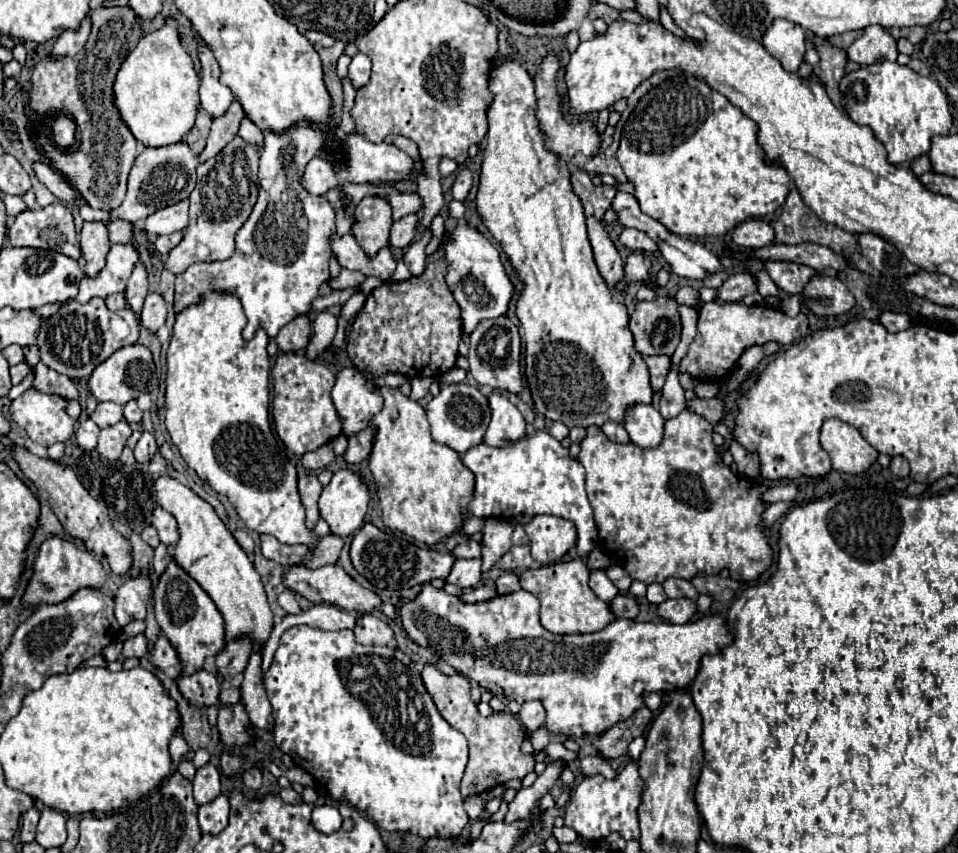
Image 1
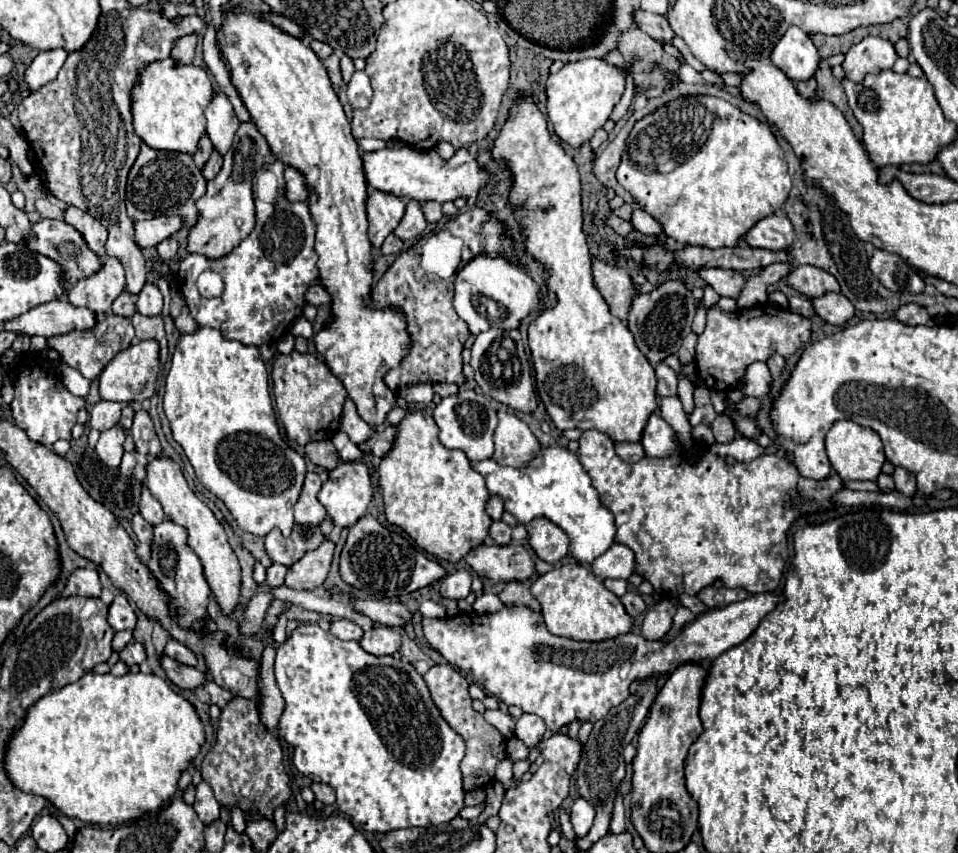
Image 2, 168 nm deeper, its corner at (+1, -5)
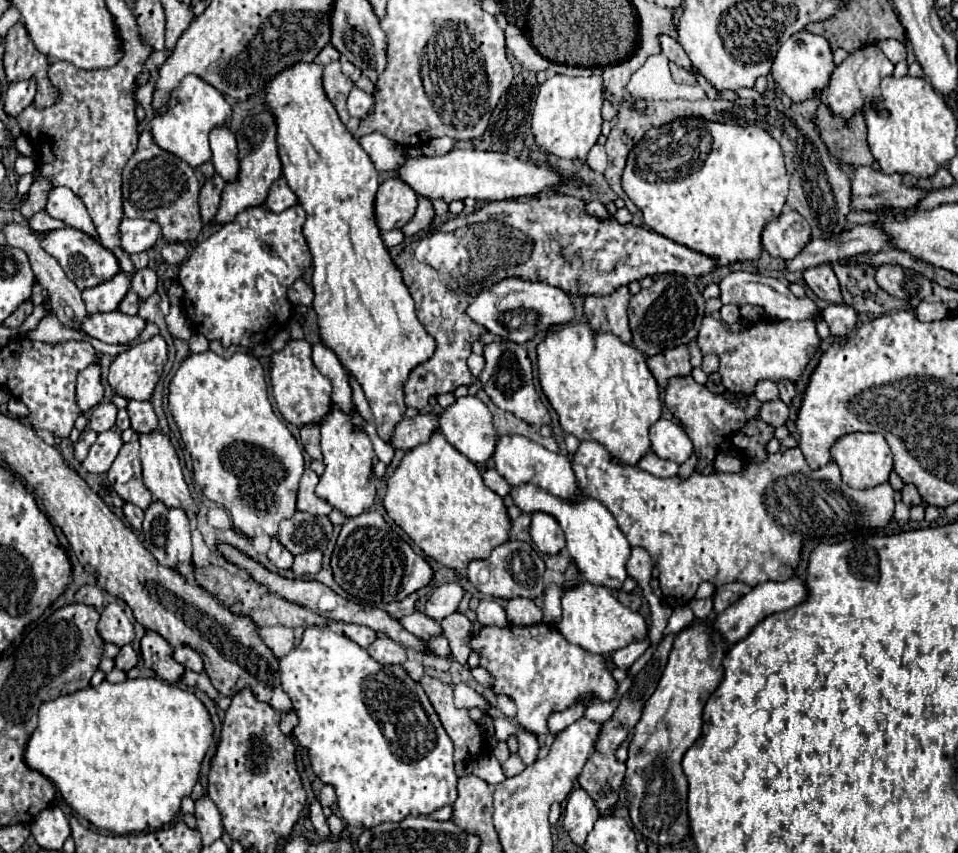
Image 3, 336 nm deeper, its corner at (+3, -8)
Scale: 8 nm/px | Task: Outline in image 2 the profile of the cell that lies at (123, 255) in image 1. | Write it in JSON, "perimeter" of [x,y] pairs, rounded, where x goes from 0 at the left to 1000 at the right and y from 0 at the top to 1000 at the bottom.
{"perimeter":[[[110,300],[108,314],[89,326],[82,328],[72,340],[72,354],[76,359],[89,359],[97,366],[116,366],[118,352],[130,340],[130,317],[126,314],[126,307],[122,302]]]}

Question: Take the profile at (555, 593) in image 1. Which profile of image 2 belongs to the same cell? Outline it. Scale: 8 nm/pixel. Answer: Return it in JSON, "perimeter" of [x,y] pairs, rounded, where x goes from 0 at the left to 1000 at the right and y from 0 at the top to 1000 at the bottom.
{"perimeter":[[[592,661],[563,675],[554,685],[554,696],[565,706],[565,717],[575,743],[602,753],[627,753],[659,741],[661,725],[652,717],[648,703],[636,694],[613,661]]]}

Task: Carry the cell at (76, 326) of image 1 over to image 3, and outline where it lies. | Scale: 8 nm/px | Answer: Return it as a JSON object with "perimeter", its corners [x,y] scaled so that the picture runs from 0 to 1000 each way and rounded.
{"perimeter":[[[101,421],[80,440],[80,475],[87,484],[91,484],[95,477],[103,475],[105,468],[108,468],[105,426]]]}

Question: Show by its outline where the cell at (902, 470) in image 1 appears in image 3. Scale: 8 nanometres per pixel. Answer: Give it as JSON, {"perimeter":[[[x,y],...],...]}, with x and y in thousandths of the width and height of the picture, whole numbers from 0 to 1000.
{"perimeter":[[[945,569],[943,573],[941,573],[941,580],[943,580],[943,590],[945,592],[959,592],[961,590],[961,580],[959,580],[959,576],[957,576],[957,571],[955,569]]]}

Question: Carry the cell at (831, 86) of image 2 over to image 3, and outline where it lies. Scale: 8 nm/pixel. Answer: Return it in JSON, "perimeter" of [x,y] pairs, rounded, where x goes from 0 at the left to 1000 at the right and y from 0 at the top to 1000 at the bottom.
{"perimeter":[[[855,121],[853,149],[867,182],[886,193],[911,193],[913,186],[905,172],[905,151],[899,132],[880,140],[863,121]]]}

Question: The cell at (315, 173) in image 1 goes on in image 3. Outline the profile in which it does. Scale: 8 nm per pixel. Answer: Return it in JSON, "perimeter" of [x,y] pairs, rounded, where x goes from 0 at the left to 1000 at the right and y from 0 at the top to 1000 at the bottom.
{"perimeter":[[[295,208],[287,210],[285,217],[283,217],[283,222],[281,222],[277,243],[283,245],[285,250],[291,250],[291,247],[297,247],[297,245],[306,243],[308,238],[310,238],[310,229],[300,219],[297,210]]]}

